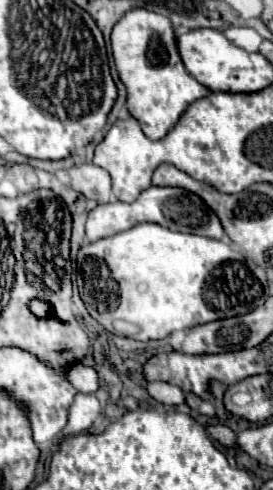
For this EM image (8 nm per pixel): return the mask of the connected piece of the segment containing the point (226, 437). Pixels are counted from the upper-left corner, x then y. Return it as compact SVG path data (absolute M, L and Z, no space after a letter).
M209 424L205 430L211 434L211 438L213 438L213 440L221 442L223 446L235 446L235 432L233 432L231 428L221 426L221 424L219 424L219 426Z

